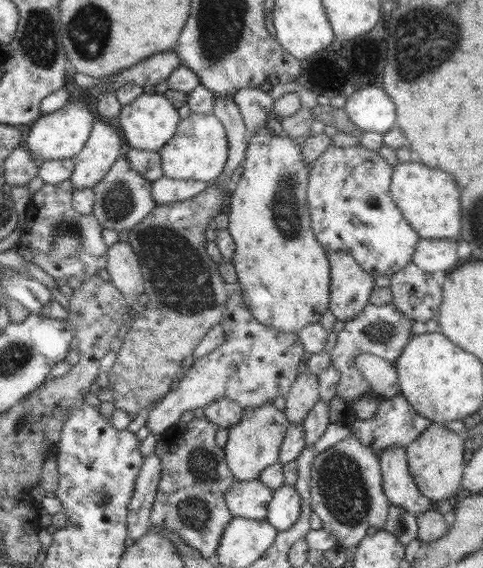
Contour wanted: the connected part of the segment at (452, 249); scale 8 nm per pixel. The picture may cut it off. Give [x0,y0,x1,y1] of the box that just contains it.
[413,239,459,272]

